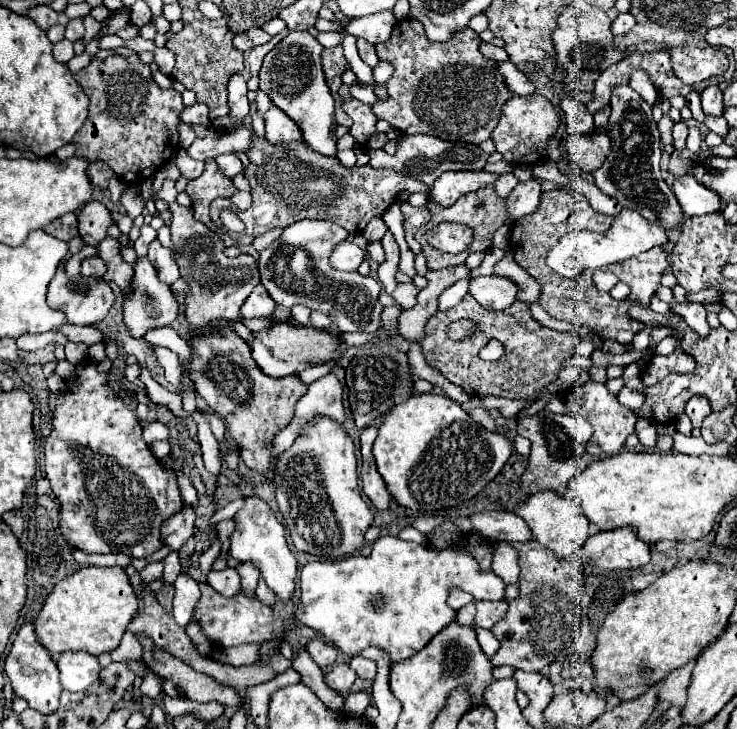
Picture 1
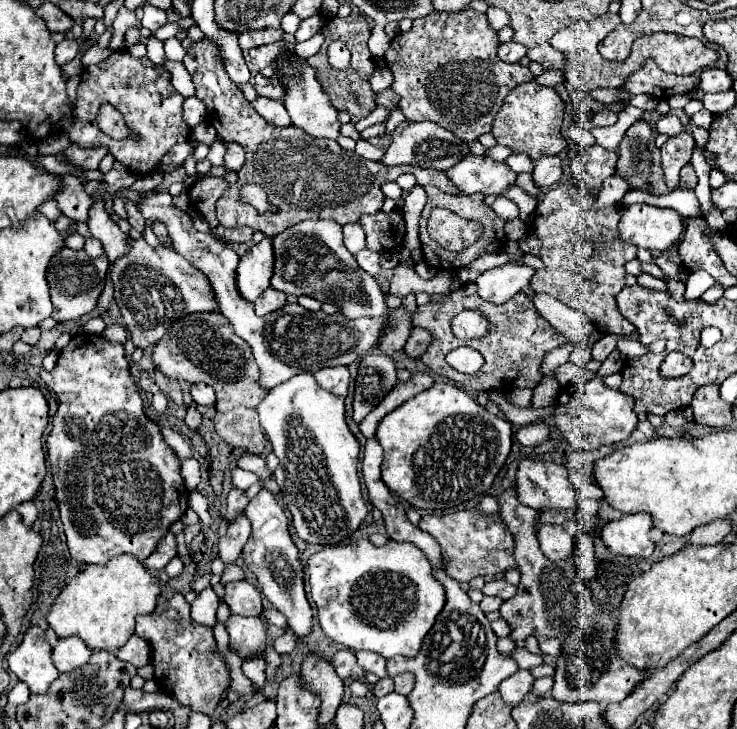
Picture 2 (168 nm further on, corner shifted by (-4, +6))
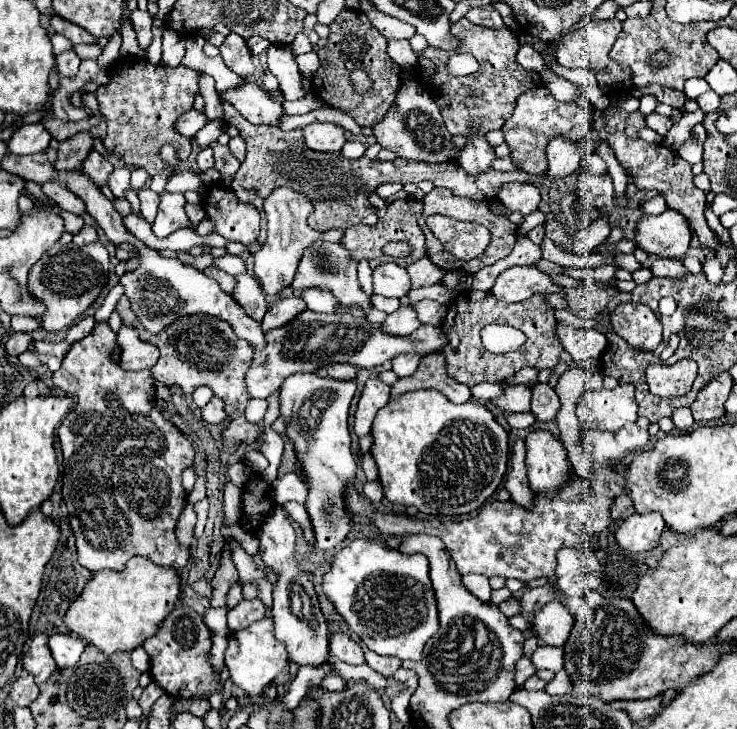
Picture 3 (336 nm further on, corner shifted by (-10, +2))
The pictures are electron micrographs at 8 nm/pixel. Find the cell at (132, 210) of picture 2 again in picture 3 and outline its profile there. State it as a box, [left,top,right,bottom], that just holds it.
[108,168,130,198]

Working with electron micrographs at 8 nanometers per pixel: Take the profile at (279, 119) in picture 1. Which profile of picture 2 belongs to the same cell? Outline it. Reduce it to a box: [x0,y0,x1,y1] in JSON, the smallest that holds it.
[250,96,290,126]

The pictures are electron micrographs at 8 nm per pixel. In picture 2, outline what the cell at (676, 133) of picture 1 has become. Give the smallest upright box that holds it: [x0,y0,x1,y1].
[656,114,686,136]

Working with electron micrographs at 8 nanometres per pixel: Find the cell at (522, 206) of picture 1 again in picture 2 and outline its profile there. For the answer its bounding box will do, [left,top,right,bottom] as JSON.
[532,156,562,188]

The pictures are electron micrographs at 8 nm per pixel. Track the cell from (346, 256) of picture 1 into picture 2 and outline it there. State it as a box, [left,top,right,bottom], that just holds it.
[356,248,382,278]

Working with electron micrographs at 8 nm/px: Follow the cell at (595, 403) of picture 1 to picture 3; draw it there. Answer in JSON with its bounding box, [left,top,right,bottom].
[576,384,638,432]

